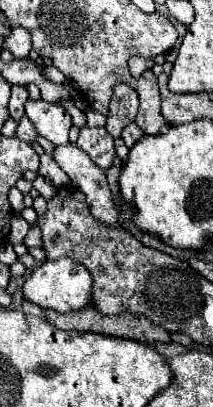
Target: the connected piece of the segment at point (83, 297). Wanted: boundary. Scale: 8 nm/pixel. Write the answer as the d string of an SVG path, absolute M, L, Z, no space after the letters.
M69 258L45 260L25 280L23 298L41 306L41 308L49 308L49 310L55 310L55 312L81 310L89 304L89 298L91 298L91 274L87 272L85 266L75 264Z

